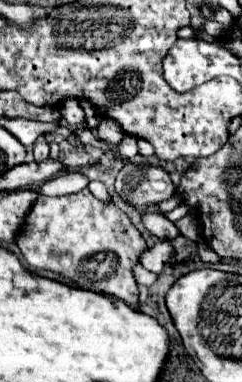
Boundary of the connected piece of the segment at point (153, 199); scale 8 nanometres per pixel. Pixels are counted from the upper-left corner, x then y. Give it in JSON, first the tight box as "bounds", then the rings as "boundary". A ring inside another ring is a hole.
{"bounds":[116,163,176,207],"boundary":[[[126,163],[116,175],[116,191],[130,205],[146,207],[170,199],[176,191],[168,171],[146,163]]]}

